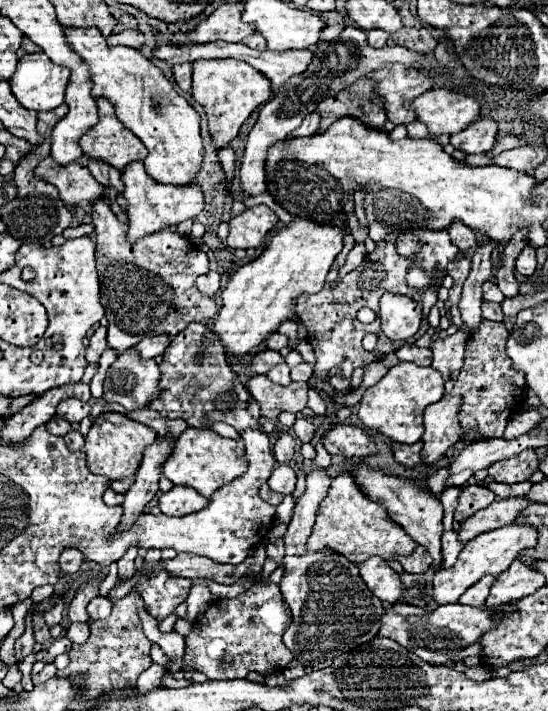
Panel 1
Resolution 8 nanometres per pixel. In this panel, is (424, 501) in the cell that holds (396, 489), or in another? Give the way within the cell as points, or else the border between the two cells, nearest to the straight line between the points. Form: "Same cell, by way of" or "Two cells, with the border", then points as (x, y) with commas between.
Same cell, by way of (408, 501)

